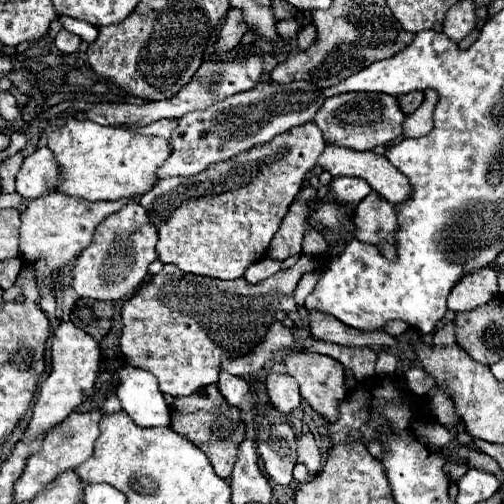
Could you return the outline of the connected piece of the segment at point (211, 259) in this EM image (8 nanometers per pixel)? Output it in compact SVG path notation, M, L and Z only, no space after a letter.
M306 122L278 134L262 146L254 146L252 150L246 150L226 162L218 162L198 176L158 180L154 188L140 198L140 204L146 208L150 220L158 228L158 258L164 264L172 262L180 270L198 276L210 276L220 280L242 278L250 264L266 256L270 240L280 228L280 222L288 212L294 196L300 192L306 174L316 166L324 146L326 142L320 128L314 122Z

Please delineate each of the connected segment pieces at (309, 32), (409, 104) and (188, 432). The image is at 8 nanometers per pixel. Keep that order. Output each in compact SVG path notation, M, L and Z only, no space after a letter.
M312 24L304 26L304 28L300 30L300 34L298 34L298 46L300 46L302 50L306 50L306 48L312 46L314 40L316 40L316 28L314 28Z
M414 90L414 92L408 92L408 94L398 96L396 100L398 100L398 104L400 104L402 112L404 112L406 116L410 116L410 114L414 114L414 112L416 112L416 108L422 104L424 94L422 94L420 90Z
M216 384L204 386L200 392L194 392L190 396L174 398L172 424L170 426L178 434L188 438L194 446L204 450L204 454L208 456L208 460L212 462L212 466L220 478L224 478L224 480L230 478L234 462L236 462L238 446L246 436L246 424L242 422L240 410L226 402L226 398L220 394Z

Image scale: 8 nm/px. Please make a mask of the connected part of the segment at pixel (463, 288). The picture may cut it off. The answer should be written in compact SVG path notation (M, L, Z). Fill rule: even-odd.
M492 268L478 270L474 274L466 274L462 282L458 282L448 296L448 310L466 312L480 304L486 304L490 298L498 294L496 272Z

